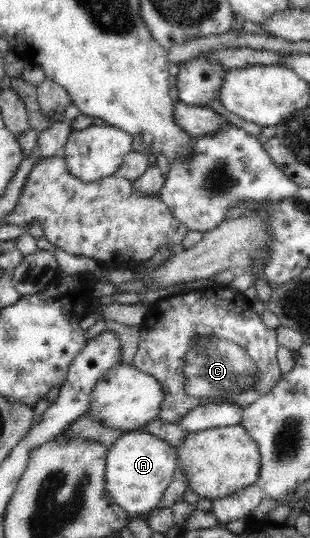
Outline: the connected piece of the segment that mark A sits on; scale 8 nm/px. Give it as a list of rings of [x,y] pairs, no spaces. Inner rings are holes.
[[[125,432],[107,450],[104,473],[106,490],[115,505],[138,518],[159,507],[172,478],[176,476],[176,470],[174,447],[147,432]]]

